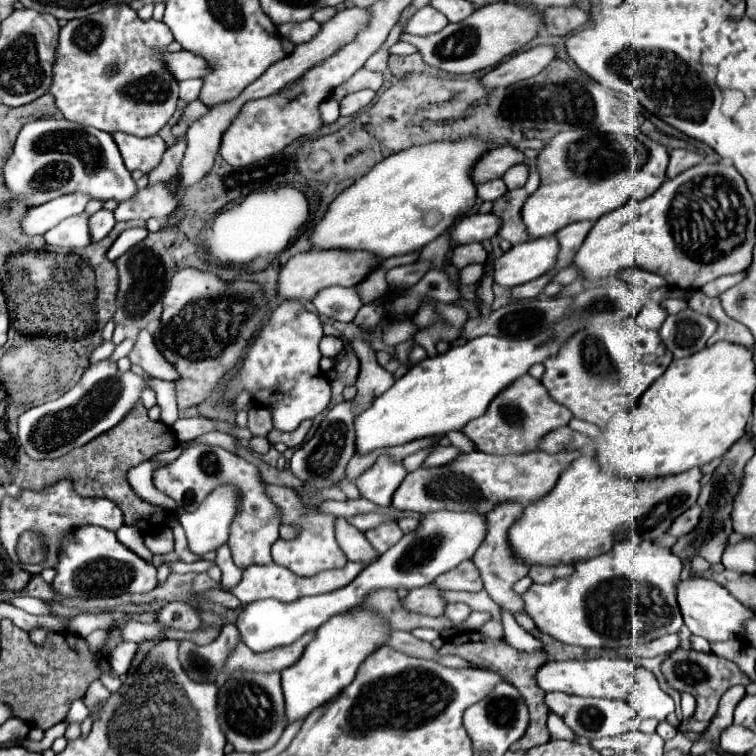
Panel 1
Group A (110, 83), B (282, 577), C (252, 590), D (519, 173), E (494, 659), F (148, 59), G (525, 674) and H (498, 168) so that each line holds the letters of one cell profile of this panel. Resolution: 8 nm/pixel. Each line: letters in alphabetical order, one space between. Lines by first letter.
A F
B C
D
E G
H

